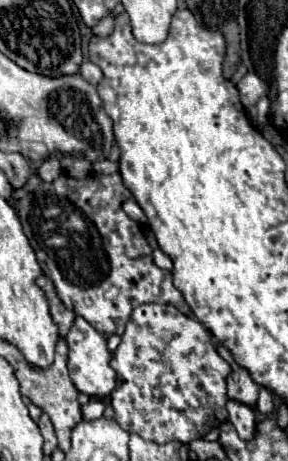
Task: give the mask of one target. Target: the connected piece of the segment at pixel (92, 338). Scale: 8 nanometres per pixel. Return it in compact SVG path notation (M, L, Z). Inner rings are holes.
M77 316L75 324L71 326L67 334L67 346L69 346L69 372L75 388L87 396L95 396L99 400L105 400L115 390L115 370L111 368L111 352L107 350L107 338L99 334L85 318Z

